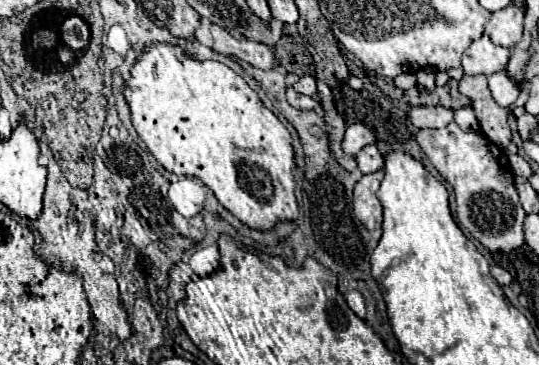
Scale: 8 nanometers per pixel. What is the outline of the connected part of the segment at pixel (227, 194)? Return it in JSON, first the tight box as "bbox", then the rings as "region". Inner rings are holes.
{"bbox":[124,43,298,229],"region":[[[150,43],[146,47],[146,51],[134,61],[132,69],[130,69],[130,79],[124,81],[124,97],[128,101],[130,107],[130,119],[132,125],[136,129],[136,133],[140,135],[140,139],[146,143],[146,147],[150,149],[150,153],[156,157],[156,161],[170,173],[176,175],[190,175],[190,177],[198,177],[208,189],[212,189],[212,193],[216,195],[216,199],[232,213],[236,215],[242,223],[246,223],[252,229],[272,229],[276,221],[292,221],[298,215],[298,207],[296,207],[296,197],[294,197],[294,151],[292,151],[292,143],[290,143],[290,133],[288,129],[280,123],[280,119],[264,107],[264,103],[260,101],[258,93],[254,89],[248,87],[248,83],[234,73],[230,67],[226,67],[224,63],[218,61],[200,61],[194,59],[192,55],[186,55],[184,47],[180,45],[170,45],[170,43]]]}

